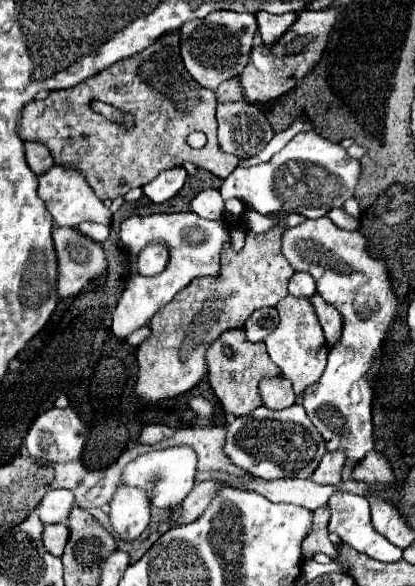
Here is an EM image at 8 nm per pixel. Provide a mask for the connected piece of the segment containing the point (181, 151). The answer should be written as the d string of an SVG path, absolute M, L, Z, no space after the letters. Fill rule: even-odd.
M168 33L160 37L154 45L140 51L136 57L128 57L124 61L118 61L116 65L110 65L104 73L96 73L96 77L90 77L88 81L82 81L80 85L72 89L60 89L52 91L44 101L30 101L22 109L22 117L18 121L18 135L24 141L40 141L44 143L54 161L62 165L74 165L80 169L90 187L96 191L98 199L116 199L118 195L126 195L134 187L142 187L144 183L150 183L160 171L170 167L180 167L184 161L194 161L198 167L226 179L236 167L238 157L228 155L220 149L216 141L216 97L214 91L200 87L196 81L192 81L190 73L184 69L184 63L180 59L180 33ZM92 101L108 103L124 113L134 115L132 127L120 127L118 123L110 123L106 117L90 109ZM192 131L202 131L208 141L202 149L192 149L186 143L186 137Z

